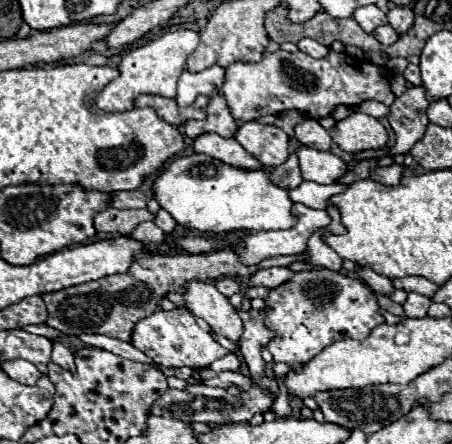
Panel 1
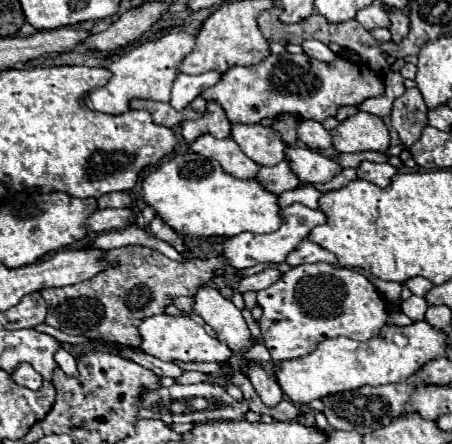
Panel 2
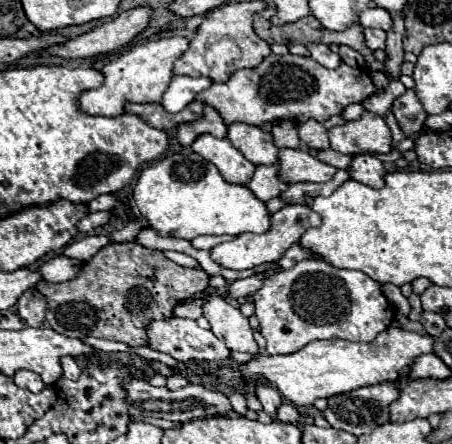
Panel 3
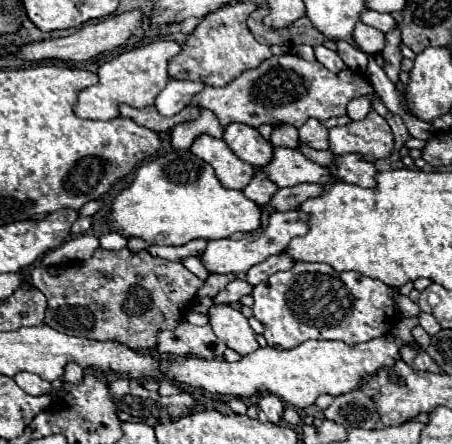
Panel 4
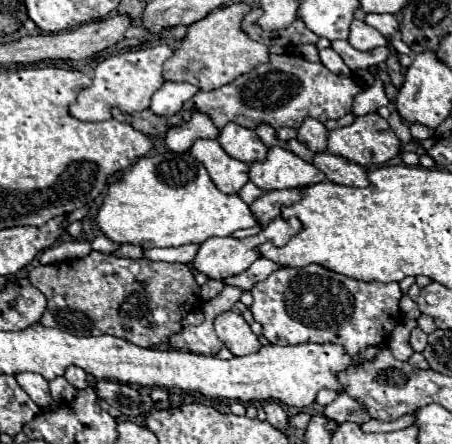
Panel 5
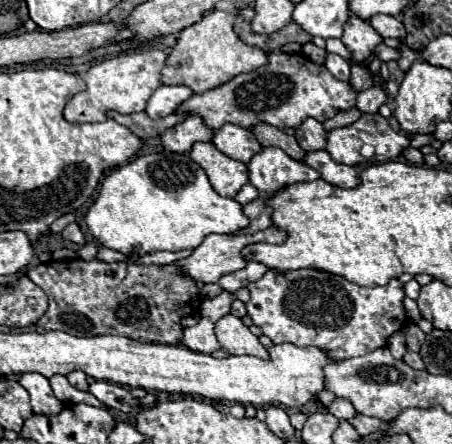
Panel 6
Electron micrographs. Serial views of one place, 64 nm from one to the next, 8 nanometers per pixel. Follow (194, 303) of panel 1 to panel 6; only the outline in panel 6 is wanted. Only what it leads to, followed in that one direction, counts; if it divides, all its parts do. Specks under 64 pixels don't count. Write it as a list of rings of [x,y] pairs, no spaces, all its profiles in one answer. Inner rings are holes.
[[[232,314],[216,322],[216,336],[226,354],[250,354],[268,360],[268,350],[258,342],[248,326],[244,326],[244,322]]]

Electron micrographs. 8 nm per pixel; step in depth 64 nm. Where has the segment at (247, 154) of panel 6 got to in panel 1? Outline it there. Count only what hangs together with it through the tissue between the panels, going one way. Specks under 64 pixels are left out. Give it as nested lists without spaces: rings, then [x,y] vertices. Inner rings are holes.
[[[242,122],[234,134],[240,146],[252,154],[256,160],[262,162],[266,168],[280,166],[290,150],[288,150],[288,136],[284,130],[276,126],[264,126],[258,122]]]

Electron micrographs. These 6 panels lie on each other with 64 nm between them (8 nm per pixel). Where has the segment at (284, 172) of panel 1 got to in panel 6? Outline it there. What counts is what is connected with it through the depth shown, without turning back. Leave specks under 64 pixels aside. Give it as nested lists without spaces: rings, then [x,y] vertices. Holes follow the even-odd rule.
[[[246,184],[246,186],[244,186],[244,188],[234,196],[234,200],[236,200],[236,202],[240,202],[240,204],[244,206],[244,204],[248,204],[248,202],[256,200],[258,196],[260,196],[260,192],[258,192],[252,184]]]

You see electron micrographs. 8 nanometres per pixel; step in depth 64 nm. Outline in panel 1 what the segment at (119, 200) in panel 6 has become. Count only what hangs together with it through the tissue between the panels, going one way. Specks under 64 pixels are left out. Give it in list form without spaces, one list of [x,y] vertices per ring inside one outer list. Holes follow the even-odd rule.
[[[204,154],[178,156],[156,176],[152,192],[160,208],[166,210],[176,224],[192,232],[230,234],[240,230],[260,232],[292,228],[292,200],[288,198],[288,190],[274,186],[264,168],[248,172]]]

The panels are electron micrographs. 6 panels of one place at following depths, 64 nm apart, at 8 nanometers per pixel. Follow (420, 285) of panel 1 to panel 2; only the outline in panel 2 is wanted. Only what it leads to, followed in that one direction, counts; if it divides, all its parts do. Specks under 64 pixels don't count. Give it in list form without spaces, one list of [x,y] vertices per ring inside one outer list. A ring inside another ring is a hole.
[[[420,276],[408,280],[406,284],[408,284],[408,288],[412,290],[412,294],[416,294],[416,296],[424,296],[424,294],[432,288],[432,282],[426,280],[426,278],[420,278]]]

